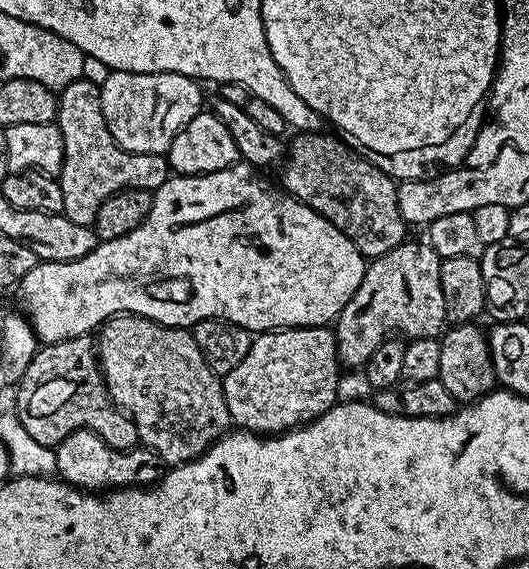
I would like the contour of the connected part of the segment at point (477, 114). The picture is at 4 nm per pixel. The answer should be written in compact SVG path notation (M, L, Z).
M480 94L475 104L471 105L471 110L468 112L466 119L463 119L463 123L456 125L456 128L452 129L452 132L448 133L447 137L443 137L443 140L436 141L435 144L416 145L414 148L402 148L393 152L371 148L369 144L364 144L363 140L355 136L355 133L351 132L350 129L343 128L342 124L334 124L334 129L340 139L346 141L355 151L362 153L367 160L373 162L382 172L392 176L392 179L401 182L404 180L424 180L436 175L440 168L460 167L466 161L467 154L485 123L489 106L488 102L488 97Z

